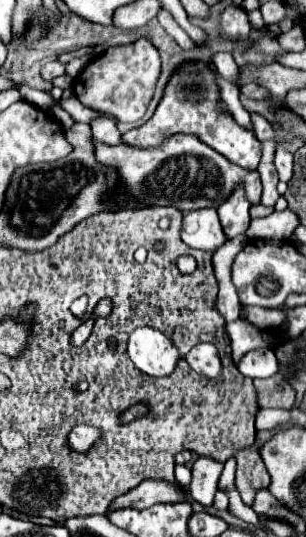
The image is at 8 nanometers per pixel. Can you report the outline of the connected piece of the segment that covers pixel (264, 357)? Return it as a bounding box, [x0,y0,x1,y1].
[238,348,278,378]

